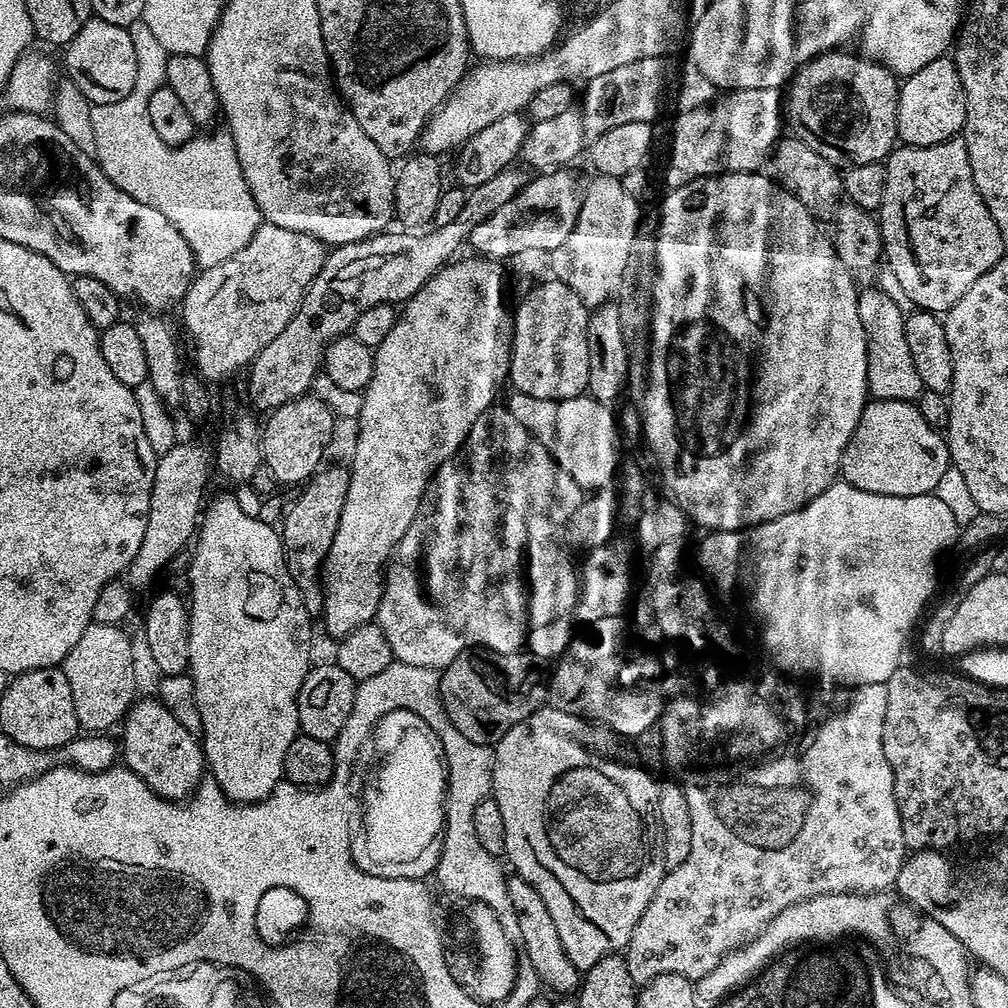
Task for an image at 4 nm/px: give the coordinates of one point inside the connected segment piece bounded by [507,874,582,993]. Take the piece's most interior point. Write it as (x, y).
(540, 940)

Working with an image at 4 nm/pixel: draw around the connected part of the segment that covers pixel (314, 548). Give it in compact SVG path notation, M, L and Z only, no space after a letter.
M326 468L317 471L316 475L303 485L304 493L293 504L291 501L287 505L282 517L282 539L287 563L293 569L301 568L304 572L310 571L315 564L316 567L323 565L334 542L338 522L342 518L342 506L346 506L346 490L350 486L349 469Z

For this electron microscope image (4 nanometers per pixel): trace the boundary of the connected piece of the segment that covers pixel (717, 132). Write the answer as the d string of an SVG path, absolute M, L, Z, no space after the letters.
M778 88L728 90L711 104L680 112L672 124L668 156L688 178L715 178L725 172L760 172L781 139L782 92Z

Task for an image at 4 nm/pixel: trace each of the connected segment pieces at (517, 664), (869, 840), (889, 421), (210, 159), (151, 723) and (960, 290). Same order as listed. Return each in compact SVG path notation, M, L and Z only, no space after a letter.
M469 650L440 672L440 701L444 712L470 742L495 746L546 700L546 684L532 673L533 657L519 652Z
M671 540L651 553L652 565L648 568L648 581L644 584L644 604L648 607L657 630L664 635L668 652L672 655L663 657L662 660L667 672L666 695L658 727L664 739L664 762L667 771L676 783L682 786L686 802L690 805L690 824L694 826L694 839L690 842L690 854L686 862L665 871L654 898L650 898L650 906L646 906L646 914L642 914L642 918L638 918L638 926L634 926L634 934L626 949L626 959L630 977L637 986L650 983L654 978L658 978L658 974L682 974L687 980L700 980L704 975L710 974L729 952L757 939L767 924L787 907L814 899L818 895L837 892L883 893L895 885L906 859L902 818L898 814L898 802L894 792L894 774L882 746L887 684L803 688L802 685L795 684L800 683L795 679L771 667L763 668L758 661L751 660L740 649L739 642L732 637L727 622L720 617L720 612L708 593L709 585L704 585L700 581L701 573L688 565L688 556L682 545L680 540Z
M869 399L842 454L840 476L843 483L870 494L927 496L935 493L948 467L947 439L922 418L913 401Z
M136 99L120 100L112 108L105 108L103 104L92 104L90 122L94 122L96 163L106 174L106 178L110 178L114 186L130 194L130 198L146 206L154 206L154 210L166 214L166 218L180 231L182 238L186 238L192 257L201 269L218 266L218 262L226 262L226 258L238 254L238 250L242 250L242 246L246 246L246 242L254 238L262 223L260 208L254 202L250 186L242 174L242 166L238 162L230 132L221 130L213 136L197 134L179 146L160 146L156 136L142 136L144 104L141 99Z
M137 699L125 713L122 721L124 744L122 740L123 763L142 782L150 786L164 800L183 801L192 795L206 772L206 761L201 741L174 718L159 699Z
M963 139L947 140L941 144L926 146L925 148L897 146L888 156L884 169L886 170L886 194L882 198L882 206L878 210L878 223L880 225L880 237L884 239L883 255L886 257L886 264L888 260L897 286L904 291L905 297L903 296L903 299L905 301L908 299L912 306L926 312L937 314L949 312L954 306L954 302L958 302L958 298L962 298L962 294L966 294L966 290L970 290L970 286L974 286L974 282L978 282L978 278L982 274L986 274L986 270L993 268L1006 255L1006 246L1002 242L998 222L994 222L982 194L978 194L978 186L974 186L974 174L970 170L970 158Z

